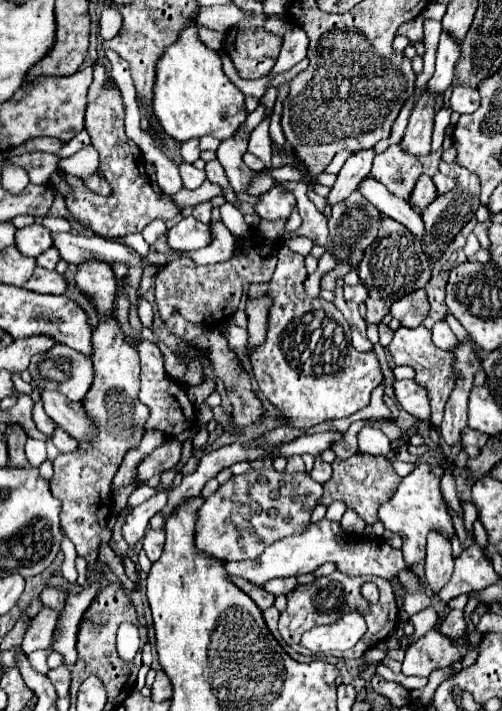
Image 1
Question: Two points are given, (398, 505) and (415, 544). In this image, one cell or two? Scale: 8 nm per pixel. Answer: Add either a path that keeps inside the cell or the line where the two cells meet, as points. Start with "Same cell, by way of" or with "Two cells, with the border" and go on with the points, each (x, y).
Same cell, by way of (411, 523)

